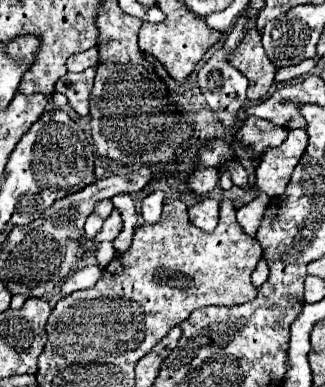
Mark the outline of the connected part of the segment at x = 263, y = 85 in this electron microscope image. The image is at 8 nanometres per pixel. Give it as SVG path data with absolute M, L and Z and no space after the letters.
M256 18L246 22L244 38L228 54L228 62L248 78L248 100L254 104L264 100L274 82L276 66L270 62L262 48L262 40L256 30Z

